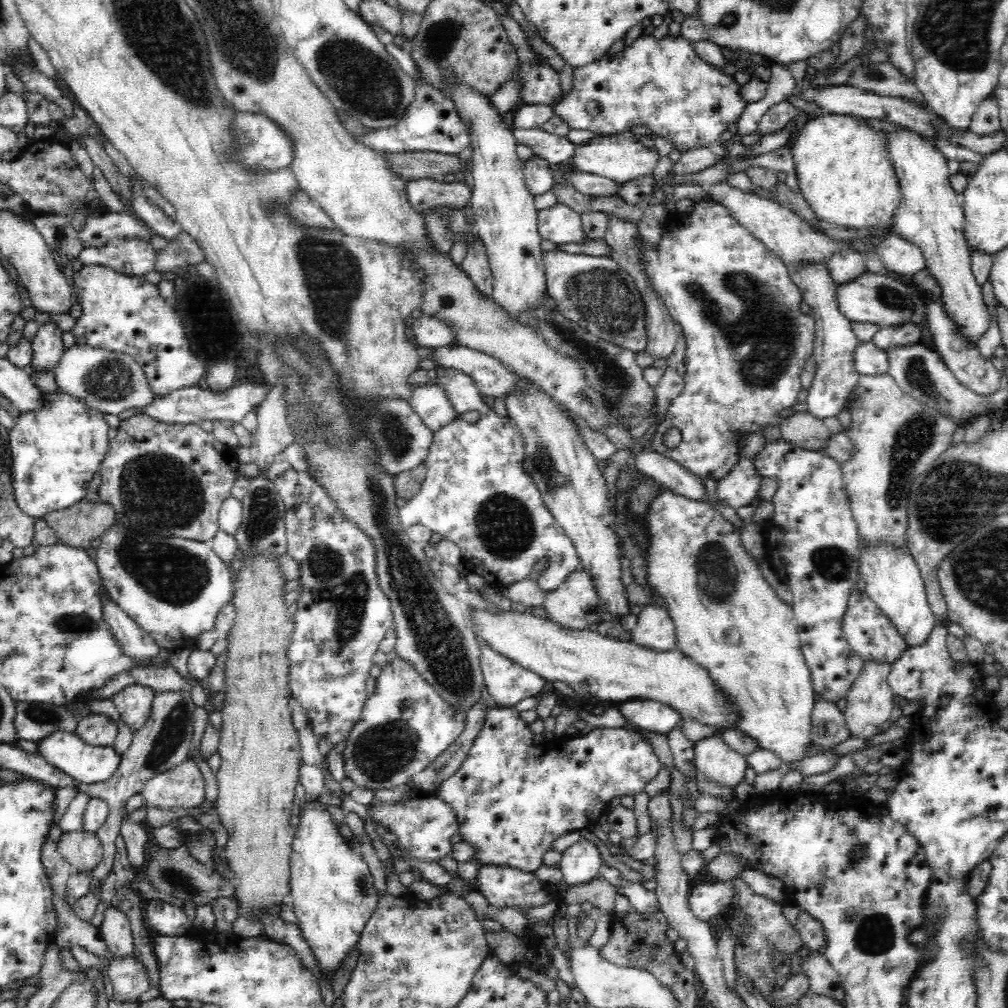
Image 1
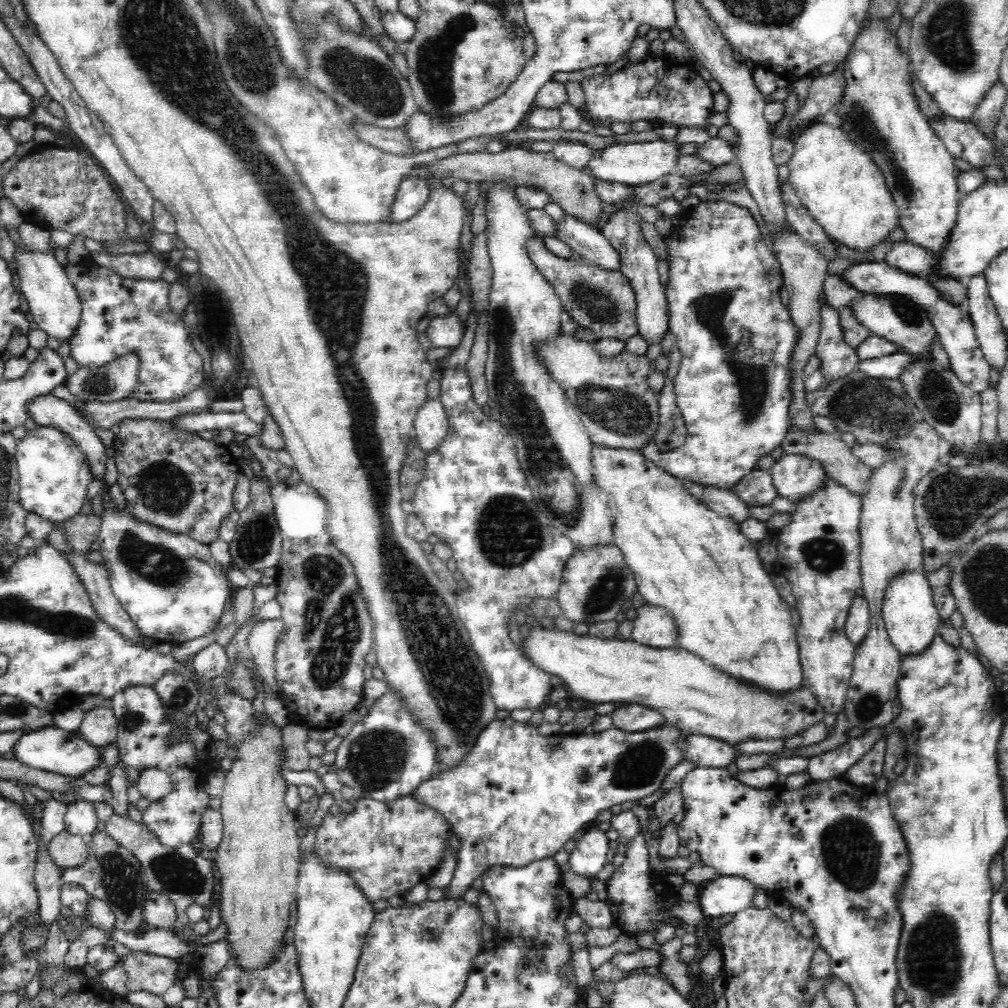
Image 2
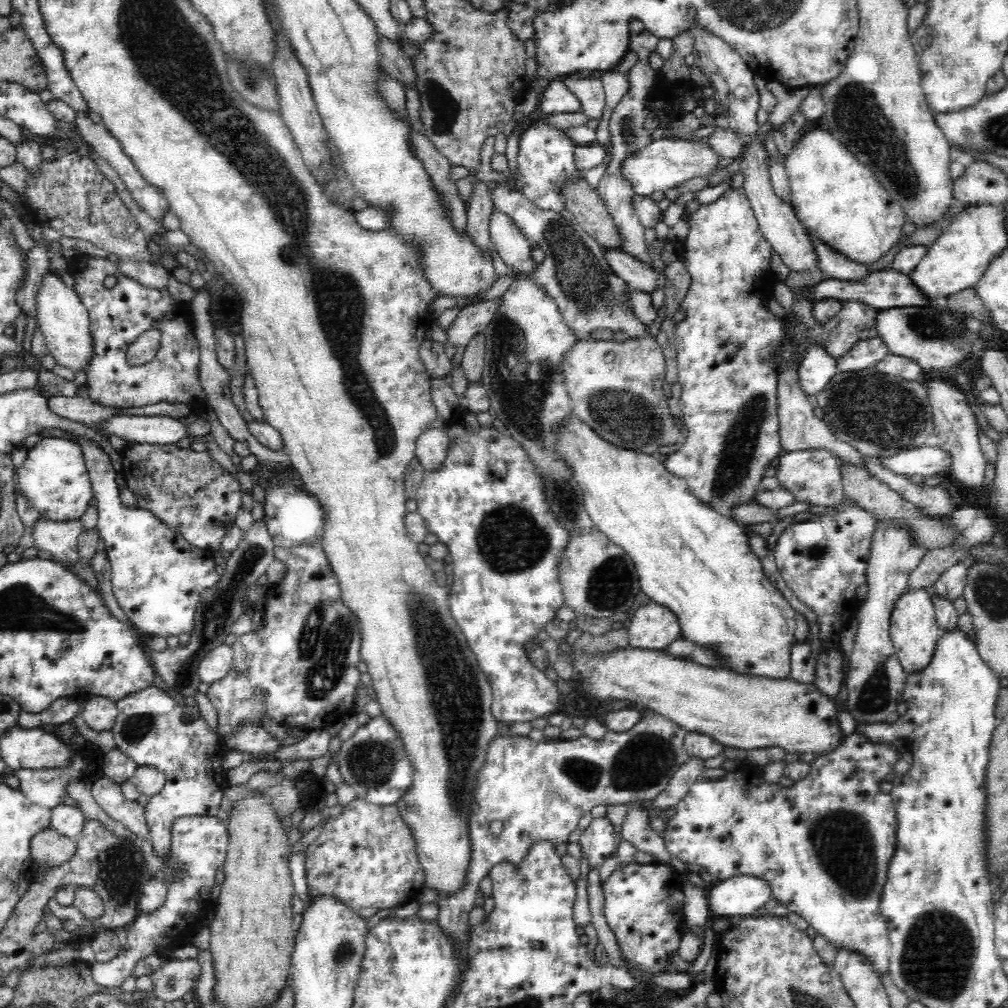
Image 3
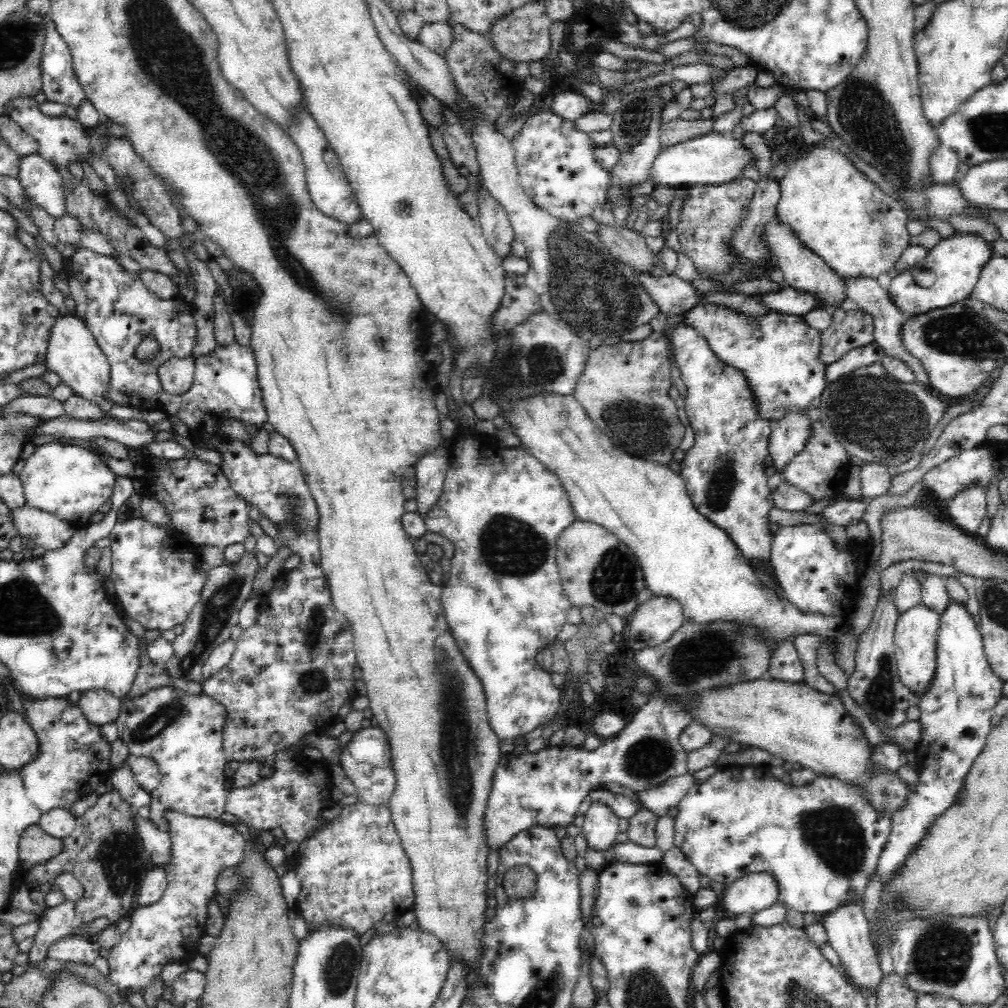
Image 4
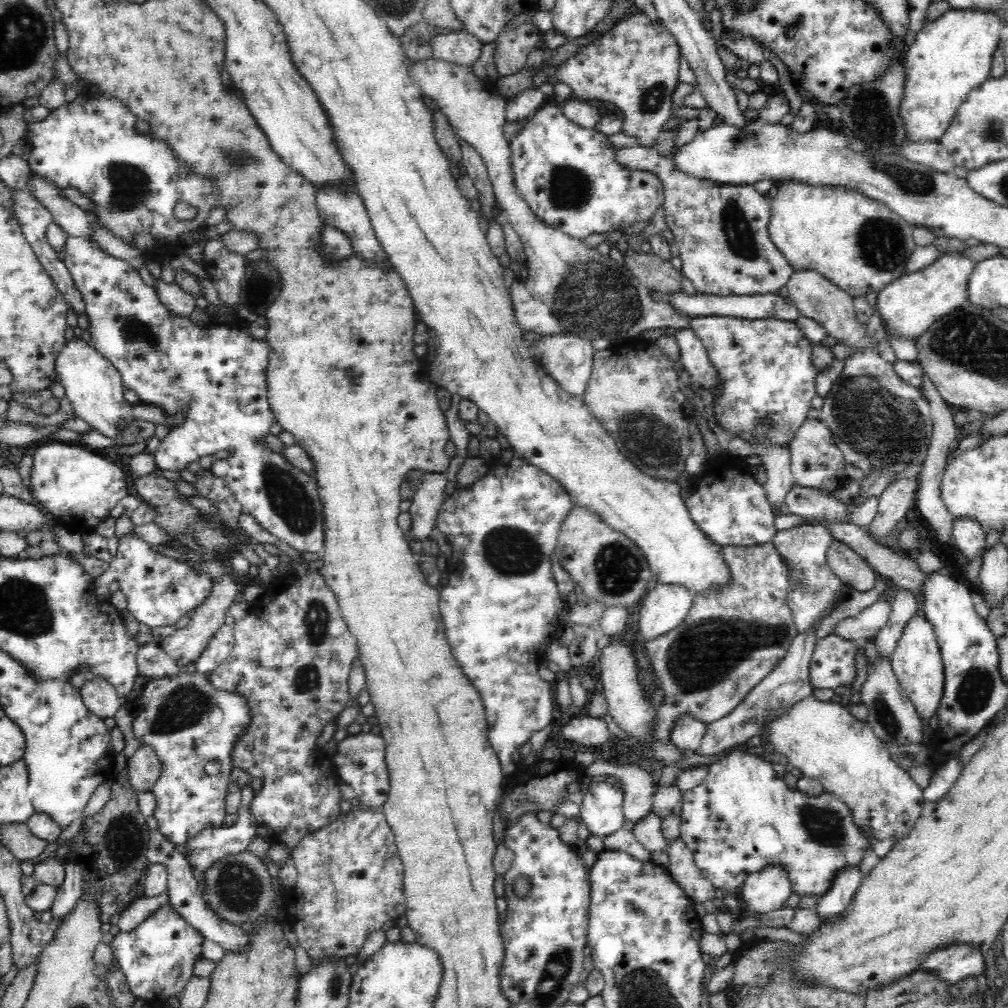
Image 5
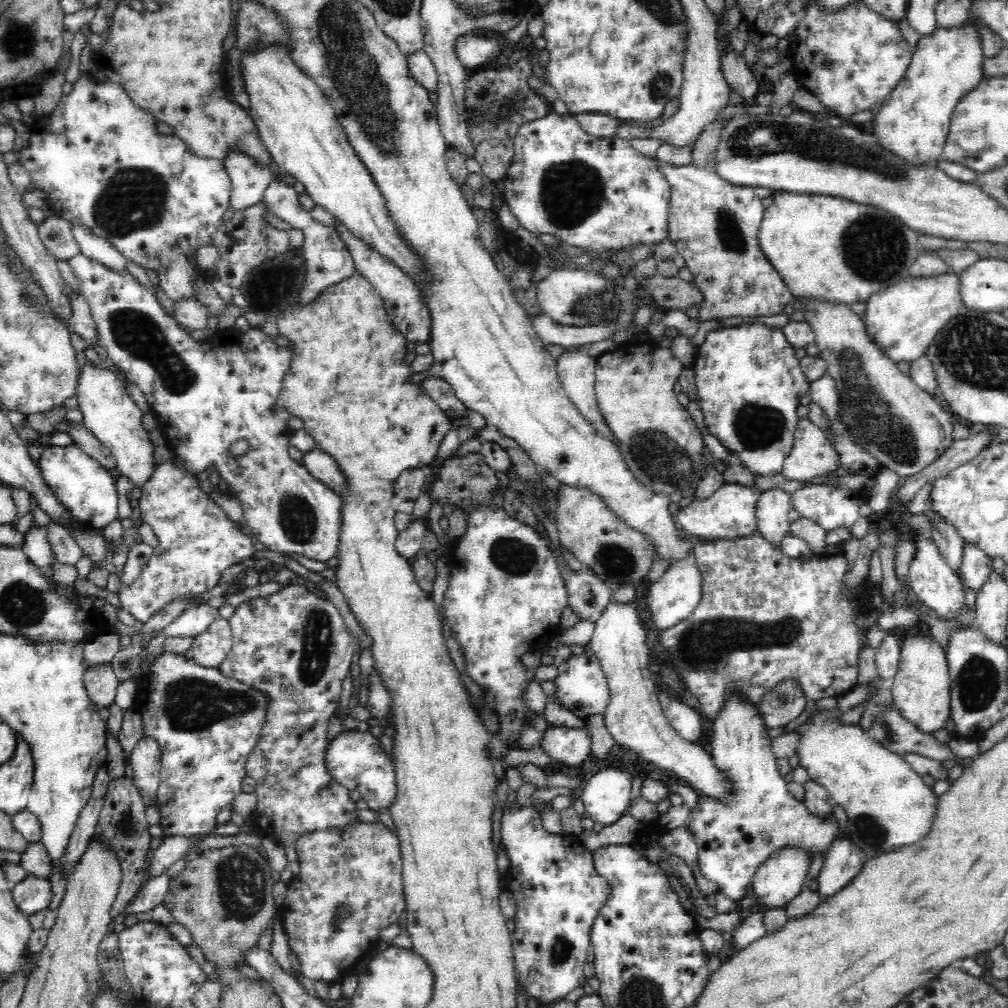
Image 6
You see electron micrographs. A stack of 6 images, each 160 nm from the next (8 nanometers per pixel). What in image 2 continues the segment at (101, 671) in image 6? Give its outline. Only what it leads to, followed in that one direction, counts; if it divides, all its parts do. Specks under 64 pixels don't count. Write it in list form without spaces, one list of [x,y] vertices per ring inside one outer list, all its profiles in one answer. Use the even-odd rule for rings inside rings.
[[[109,703],[96,705],[85,712],[79,731],[91,746],[106,748],[117,738],[117,720]]]

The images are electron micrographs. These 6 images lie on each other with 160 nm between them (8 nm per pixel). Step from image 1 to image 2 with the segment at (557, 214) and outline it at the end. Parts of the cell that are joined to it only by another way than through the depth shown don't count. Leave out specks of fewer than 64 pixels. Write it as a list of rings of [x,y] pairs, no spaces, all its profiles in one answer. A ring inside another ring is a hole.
[[[566,215],[564,220],[557,224],[557,238],[594,266],[622,272],[618,251],[598,228],[578,221],[578,218],[572,215]]]

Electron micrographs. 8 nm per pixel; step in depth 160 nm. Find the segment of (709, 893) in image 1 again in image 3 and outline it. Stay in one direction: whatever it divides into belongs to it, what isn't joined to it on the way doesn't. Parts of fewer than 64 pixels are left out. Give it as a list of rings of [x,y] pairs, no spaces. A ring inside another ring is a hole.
[[[738,875],[712,884],[708,896],[710,912],[718,916],[750,917],[773,897],[766,881],[749,875]]]

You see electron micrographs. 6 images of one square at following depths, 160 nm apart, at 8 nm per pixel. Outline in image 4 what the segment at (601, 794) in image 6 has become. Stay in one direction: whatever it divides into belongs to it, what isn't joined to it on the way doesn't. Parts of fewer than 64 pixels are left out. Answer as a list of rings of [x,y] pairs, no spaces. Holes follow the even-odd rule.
[[[592,801],[590,808],[584,814],[583,827],[580,829],[585,836],[587,846],[594,850],[605,851],[616,844],[616,836],[620,832],[618,826],[619,819],[607,805]]]

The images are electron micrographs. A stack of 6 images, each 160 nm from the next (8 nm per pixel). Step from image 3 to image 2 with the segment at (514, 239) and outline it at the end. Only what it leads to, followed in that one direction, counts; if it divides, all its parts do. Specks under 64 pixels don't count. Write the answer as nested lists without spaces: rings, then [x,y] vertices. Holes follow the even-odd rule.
[[[537,236],[526,240],[526,253],[544,279],[553,287],[566,316],[574,318],[580,327],[590,328],[598,339],[614,338],[626,343],[637,333],[635,312],[637,301],[630,281],[618,271],[603,270],[593,263],[562,259],[550,253]]]

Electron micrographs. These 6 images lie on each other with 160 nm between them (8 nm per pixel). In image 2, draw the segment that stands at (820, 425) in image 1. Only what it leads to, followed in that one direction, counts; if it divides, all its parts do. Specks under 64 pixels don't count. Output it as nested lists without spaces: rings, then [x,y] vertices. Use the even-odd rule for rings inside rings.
[[[790,427],[782,441],[781,448],[784,454],[805,454],[819,460],[829,478],[846,486],[846,489],[860,496],[860,499],[866,494],[866,490],[869,490],[869,478],[873,469],[860,462],[860,459],[854,456],[852,449],[842,439],[834,439],[826,433],[822,433],[821,430],[817,433],[804,433],[804,431]]]

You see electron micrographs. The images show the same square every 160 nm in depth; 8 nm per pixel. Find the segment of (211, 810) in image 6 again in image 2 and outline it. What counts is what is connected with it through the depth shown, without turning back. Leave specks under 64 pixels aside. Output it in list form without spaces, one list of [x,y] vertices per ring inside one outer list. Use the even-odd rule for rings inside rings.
[[[153,686],[127,688],[118,692],[109,702],[117,720],[117,738],[113,744],[118,749],[120,762],[126,768],[148,770],[156,768],[168,774],[173,790],[157,802],[152,802],[141,812],[141,823],[158,837],[167,847],[188,845],[201,826],[202,816],[210,810],[211,797],[204,791],[206,778],[212,772],[210,756],[199,758],[187,725],[182,728],[178,742],[172,739],[175,728],[166,720],[164,705]]]

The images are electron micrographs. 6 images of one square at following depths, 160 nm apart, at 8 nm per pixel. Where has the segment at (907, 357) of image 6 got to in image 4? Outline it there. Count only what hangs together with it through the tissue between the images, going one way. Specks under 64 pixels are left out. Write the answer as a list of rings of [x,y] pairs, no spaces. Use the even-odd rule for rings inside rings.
[[[956,234],[954,238],[942,240],[915,268],[907,269],[892,280],[887,290],[890,301],[900,311],[908,312],[910,317],[966,302],[991,257],[990,244],[982,238]]]

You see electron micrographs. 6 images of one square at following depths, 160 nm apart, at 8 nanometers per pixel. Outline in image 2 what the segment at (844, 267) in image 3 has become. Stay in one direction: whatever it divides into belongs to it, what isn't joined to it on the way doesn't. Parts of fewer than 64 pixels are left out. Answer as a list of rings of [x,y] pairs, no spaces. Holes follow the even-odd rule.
[[[783,179],[779,182],[778,188],[785,206],[787,224],[794,229],[798,237],[810,247],[818,250],[820,255],[824,255],[825,262],[831,263],[839,258],[838,248],[834,245],[834,241],[804,208],[790,182]]]

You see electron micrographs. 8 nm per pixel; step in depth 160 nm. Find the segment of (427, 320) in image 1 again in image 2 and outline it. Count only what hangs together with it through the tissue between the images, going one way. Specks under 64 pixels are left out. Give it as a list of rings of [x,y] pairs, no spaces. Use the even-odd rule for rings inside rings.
[[[450,314],[432,320],[425,335],[428,336],[434,348],[450,348],[453,350],[462,344],[466,327],[467,324],[463,327],[458,315]]]

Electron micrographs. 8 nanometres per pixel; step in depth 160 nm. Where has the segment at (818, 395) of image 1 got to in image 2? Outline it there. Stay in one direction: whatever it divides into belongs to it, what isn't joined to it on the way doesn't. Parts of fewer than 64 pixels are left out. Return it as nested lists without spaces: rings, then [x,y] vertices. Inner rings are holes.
[[[822,294],[820,306],[822,306],[822,326],[820,326],[820,338],[814,355],[821,360],[824,384],[852,373],[854,366],[859,362],[856,349],[845,343],[838,311],[827,306],[825,300],[822,300]]]

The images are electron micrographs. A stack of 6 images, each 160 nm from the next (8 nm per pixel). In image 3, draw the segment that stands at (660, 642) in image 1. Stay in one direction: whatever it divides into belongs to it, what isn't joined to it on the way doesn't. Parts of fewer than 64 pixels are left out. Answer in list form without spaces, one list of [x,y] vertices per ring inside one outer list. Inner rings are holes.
[[[651,600],[630,618],[627,633],[630,647],[662,650],[681,635],[681,626],[670,609]]]

